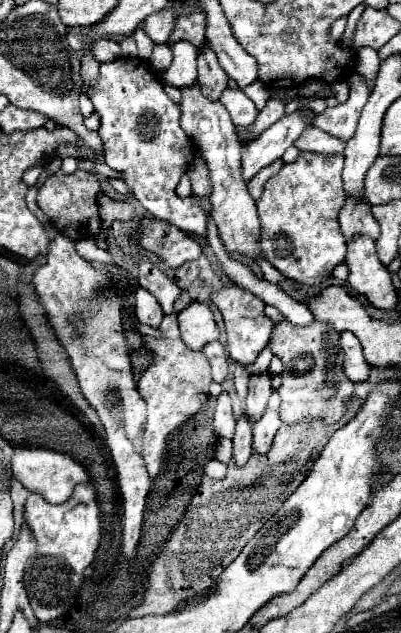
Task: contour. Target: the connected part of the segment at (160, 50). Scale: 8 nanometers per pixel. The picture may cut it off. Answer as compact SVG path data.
M165 43L165 45L155 45L155 49L153 49L153 55L151 55L151 63L153 63L157 69L165 71L165 69L169 69L171 61L173 61L171 47L169 47L167 43Z

